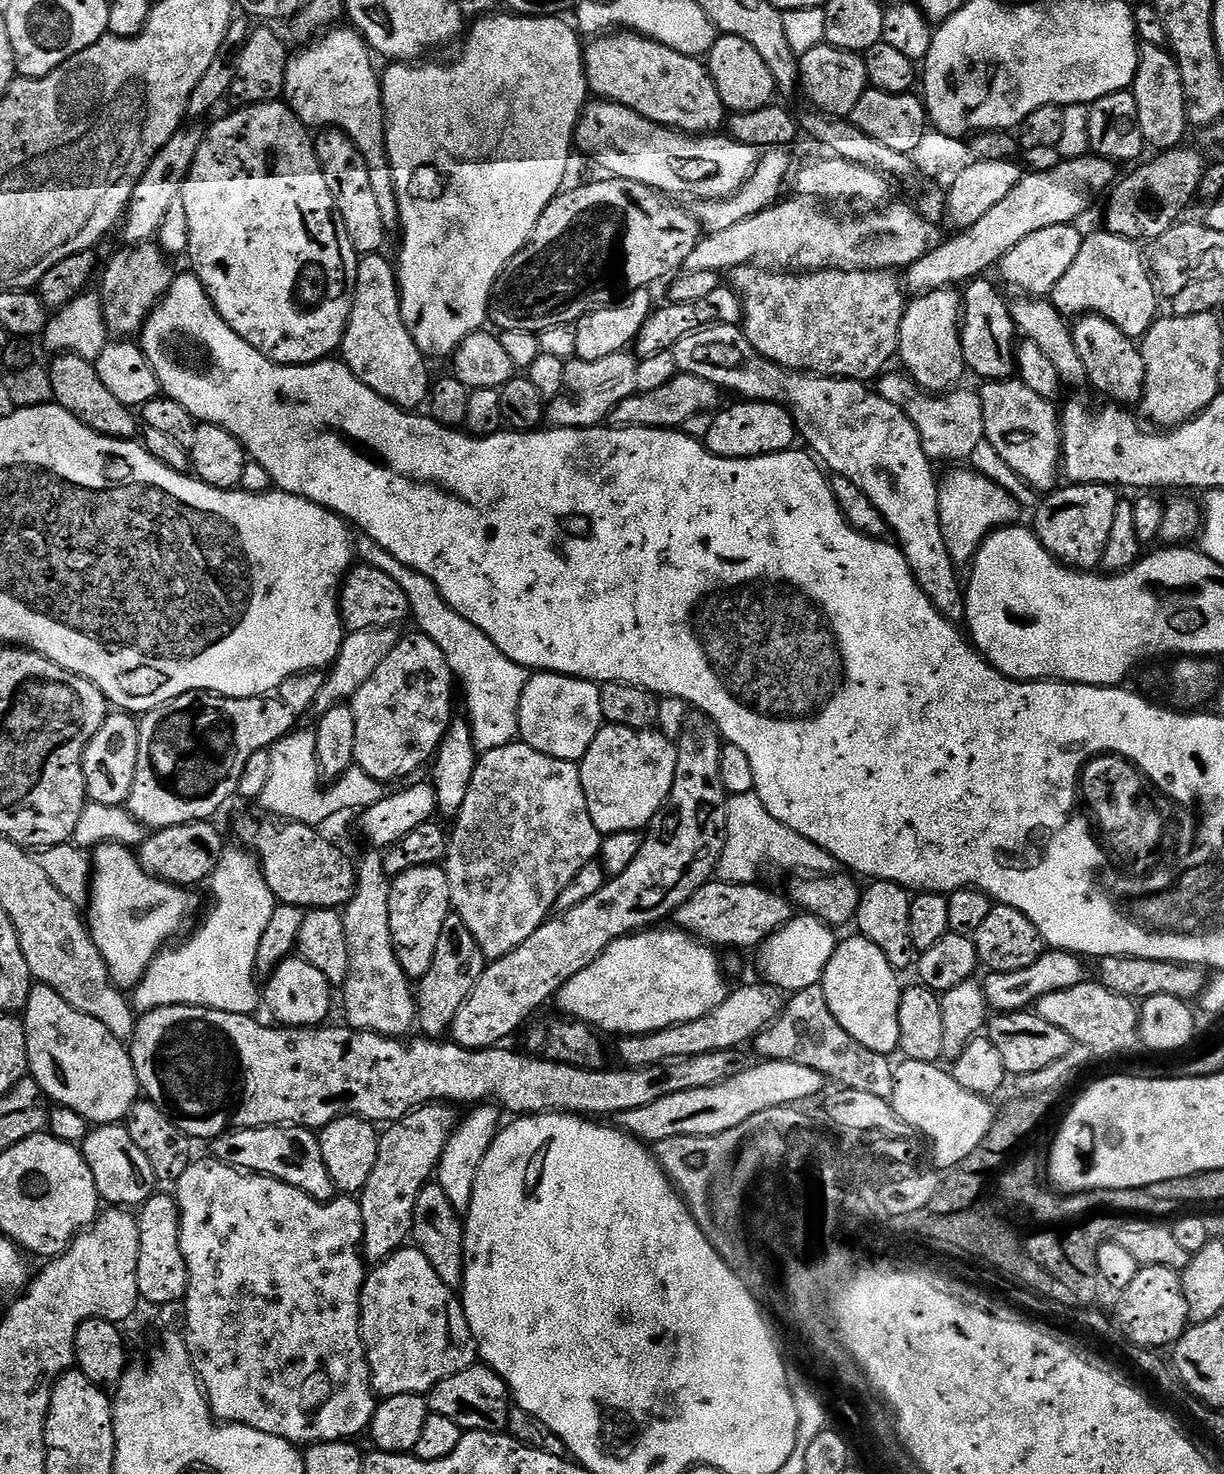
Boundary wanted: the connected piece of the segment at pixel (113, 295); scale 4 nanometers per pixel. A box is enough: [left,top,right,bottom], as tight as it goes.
[102,242,174,338]

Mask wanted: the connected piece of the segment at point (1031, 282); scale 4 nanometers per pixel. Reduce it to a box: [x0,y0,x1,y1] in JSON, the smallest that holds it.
[998,223,1085,298]

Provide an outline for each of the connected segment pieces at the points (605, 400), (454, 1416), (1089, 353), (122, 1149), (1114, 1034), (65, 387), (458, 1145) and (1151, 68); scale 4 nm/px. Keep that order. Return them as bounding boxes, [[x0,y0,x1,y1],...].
[[547,350,637,428],[426,1362,514,1433],[1072,314,1145,406],[82,1124,158,1206],[1034,982,1138,1056],[48,354,138,440],[434,1102,502,1213],[1130,45,1190,150]]

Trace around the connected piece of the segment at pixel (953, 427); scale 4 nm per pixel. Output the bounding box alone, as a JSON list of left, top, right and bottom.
[878,370,985,462]

